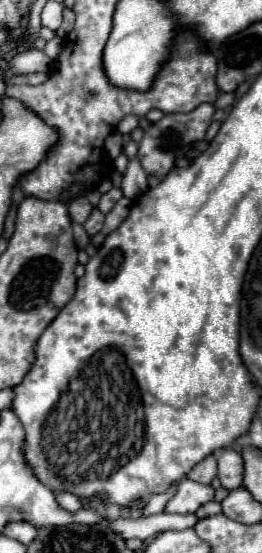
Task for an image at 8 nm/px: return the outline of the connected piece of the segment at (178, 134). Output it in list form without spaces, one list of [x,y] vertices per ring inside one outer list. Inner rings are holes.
[[[203,103],[195,111],[189,111],[183,115],[179,115],[179,113],[165,115],[161,121],[155,121],[145,129],[143,139],[139,143],[137,159],[141,161],[141,167],[145,169],[145,173],[149,177],[149,187],[157,187],[167,177],[167,173],[175,167],[175,159],[183,157],[193,147],[193,143],[197,143],[205,137],[205,131],[213,119],[213,113],[215,113],[215,107],[209,103]]]

